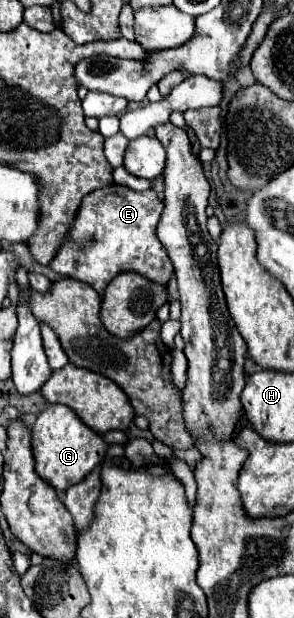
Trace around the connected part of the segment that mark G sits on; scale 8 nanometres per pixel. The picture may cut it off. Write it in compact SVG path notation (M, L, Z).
M47 405L47 409L37 417L31 429L31 447L37 475L57 491L67 491L71 485L81 483L93 471L93 467L103 461L107 453L107 443L103 441L103 437L91 431L65 405Z

